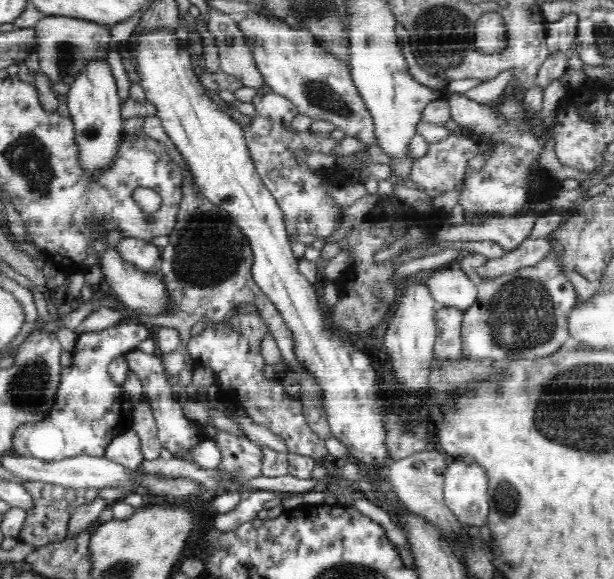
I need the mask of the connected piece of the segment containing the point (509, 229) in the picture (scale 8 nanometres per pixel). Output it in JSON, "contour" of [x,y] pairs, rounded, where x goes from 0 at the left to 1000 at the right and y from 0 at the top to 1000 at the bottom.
{"contour":[[[875,368],[840,373],[811,373],[787,385],[735,389],[715,397],[717,409],[733,416],[801,416],[819,427],[822,435],[836,434],[862,408],[878,371]]]}

